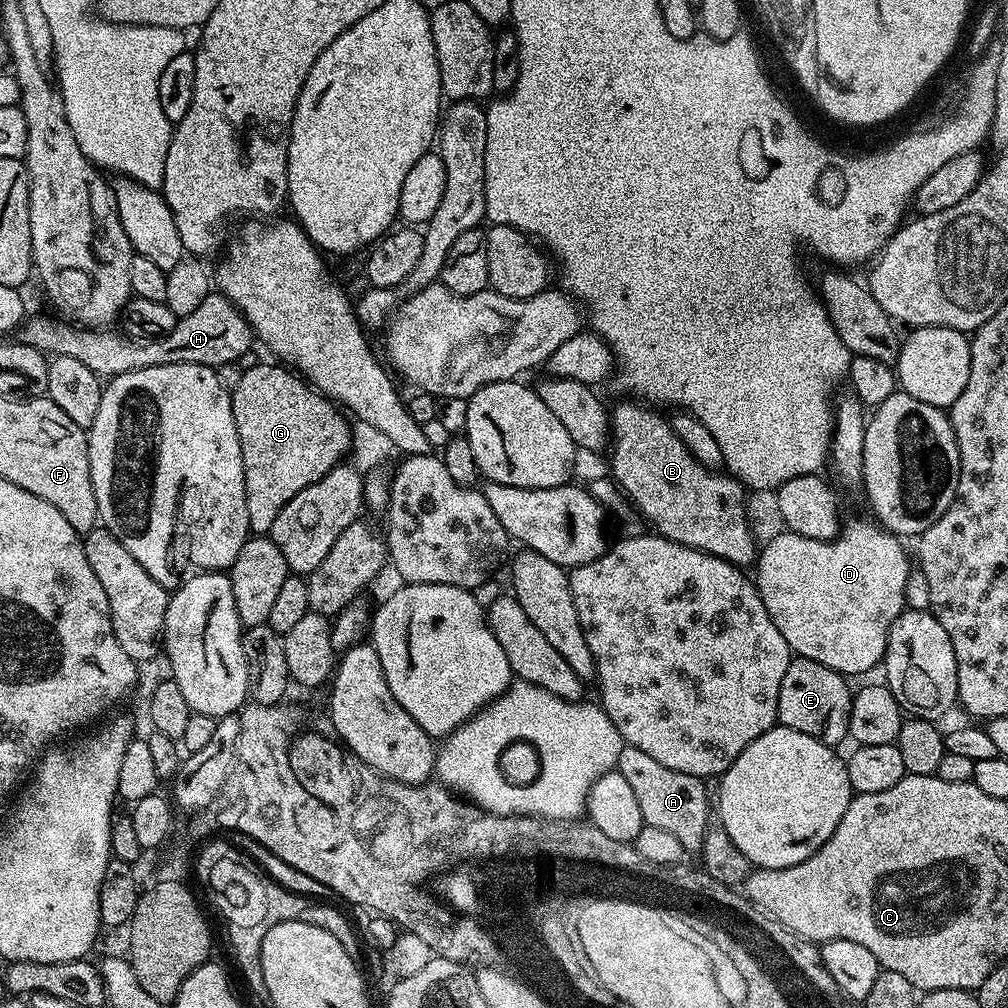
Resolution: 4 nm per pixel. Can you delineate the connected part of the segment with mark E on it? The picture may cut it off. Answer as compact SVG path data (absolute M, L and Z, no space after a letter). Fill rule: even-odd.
M796 656L786 666L786 675L782 678L782 690L778 690L778 714L777 721L783 727L793 728L802 734L810 734L818 738L818 742L840 746L848 736L848 723L850 722L850 710L852 709L853 689L848 689L849 681L841 673L830 670L830 666L822 666L822 662L814 662L805 656Z

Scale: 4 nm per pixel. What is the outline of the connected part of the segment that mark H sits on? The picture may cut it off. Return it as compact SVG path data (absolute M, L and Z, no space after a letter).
M219 290L209 292L207 298L194 309L194 314L179 317L174 330L156 340L133 338L119 331L89 330L60 318L55 319L29 315L16 329L15 339L26 346L34 346L49 357L78 358L78 362L90 366L90 370L94 370L101 378L121 376L134 370L167 364L201 364L220 370L223 369L223 364L232 364L235 360L242 359L247 354L248 347L254 344L252 328L246 318Z

